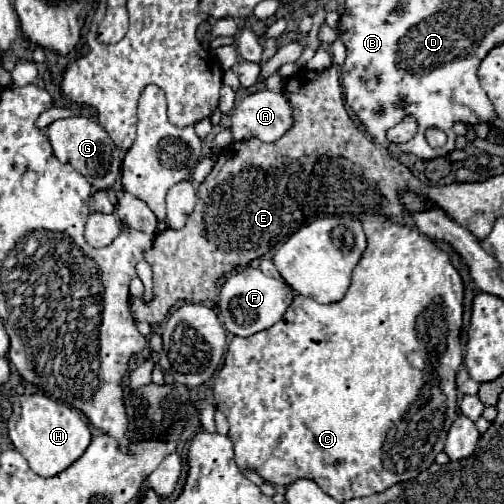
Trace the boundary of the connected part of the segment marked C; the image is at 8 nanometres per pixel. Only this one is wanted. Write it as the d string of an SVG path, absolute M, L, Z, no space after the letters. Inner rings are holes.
M389 218L385 220L365 220L363 222L367 248L353 268L353 282L343 300L335 304L317 304L307 296L295 296L287 314L269 330L257 332L249 338L235 336L229 344L225 366L215 378L213 398L215 408L221 410L229 420L229 438L235 444L235 462L243 470L255 470L265 482L275 486L289 486L299 478L313 480L325 494L337 502L351 498L363 498L379 494L393 484L417 478L427 470L435 456L443 450L447 432L457 418L457 388L455 376L463 362L461 348L461 328L463 328L463 280L457 268L451 264L451 256L437 248L431 238L421 234L417 228L397 224Z

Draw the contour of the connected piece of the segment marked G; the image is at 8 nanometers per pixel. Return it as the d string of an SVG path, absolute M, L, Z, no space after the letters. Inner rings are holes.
M85 116L55 120L47 128L47 138L53 146L53 154L59 162L69 162L77 172L81 172L95 190L109 190L115 178L121 174L121 162L125 152L113 144L105 128Z

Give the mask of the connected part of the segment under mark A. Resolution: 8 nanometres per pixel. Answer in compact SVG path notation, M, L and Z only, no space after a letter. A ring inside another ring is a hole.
M259 90L245 96L231 114L231 134L235 142L257 138L261 142L277 142L293 126L293 108L283 92Z

